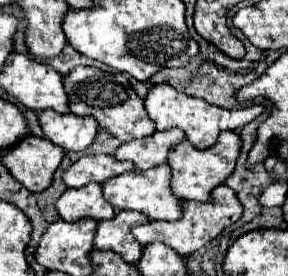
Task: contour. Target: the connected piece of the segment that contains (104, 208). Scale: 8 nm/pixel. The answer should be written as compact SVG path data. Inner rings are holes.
M99 183L85 185L83 189L67 189L59 201L57 211L63 221L79 221L79 219L111 219L115 217L113 205L103 197L103 189Z

